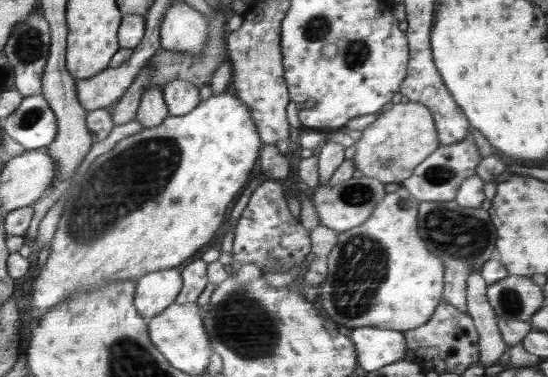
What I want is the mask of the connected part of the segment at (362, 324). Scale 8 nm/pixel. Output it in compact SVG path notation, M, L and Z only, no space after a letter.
M401 186L399 190L395 192L387 193L378 207L374 210L374 213L370 216L370 219L358 228L349 230L349 232L344 232L338 234L337 244L335 248L331 250L331 254L327 256L327 278L318 286L318 300L322 305L322 314L327 316L337 325L344 325L346 331L354 330L355 328L366 328L369 326L378 328L394 329L405 332L410 329L418 328L420 325L426 324L427 321L431 319L431 316L435 314L437 310L437 305L441 305L441 293L443 293L443 263L439 257L429 257L429 251L425 247L425 243L421 241L419 233L417 231L418 222L418 208L421 206L421 202L413 197L405 188Z

